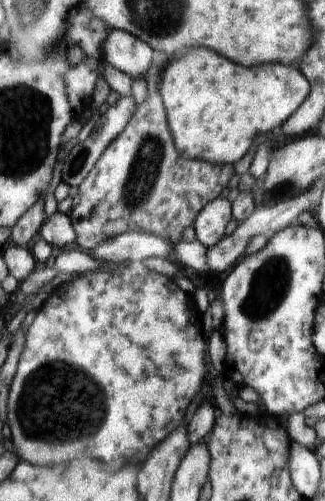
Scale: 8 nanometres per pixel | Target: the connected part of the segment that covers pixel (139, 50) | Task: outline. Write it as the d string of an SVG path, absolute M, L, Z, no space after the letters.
M110 29L104 45L104 59L107 64L112 65L116 70L130 74L133 79L144 78L149 71L150 60L152 60L154 52L152 52L149 43L143 41L143 39L120 29Z

